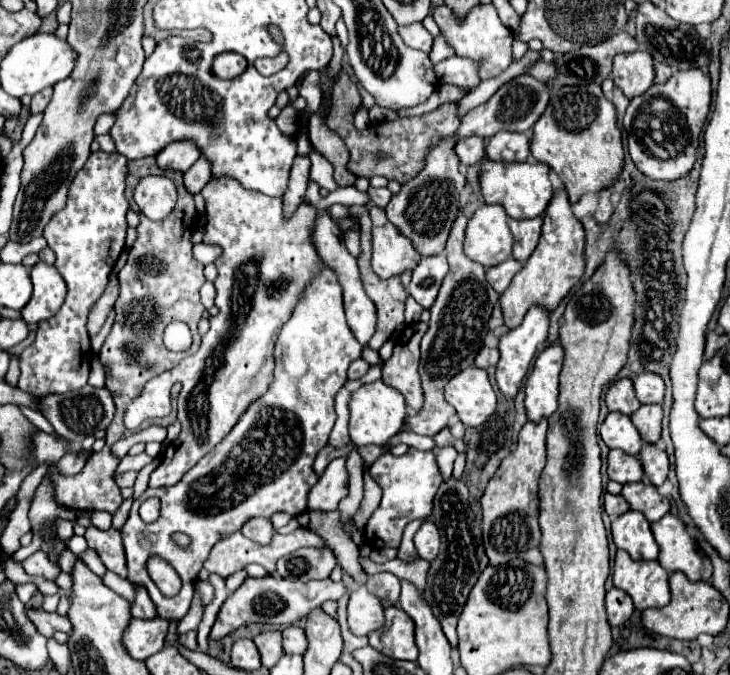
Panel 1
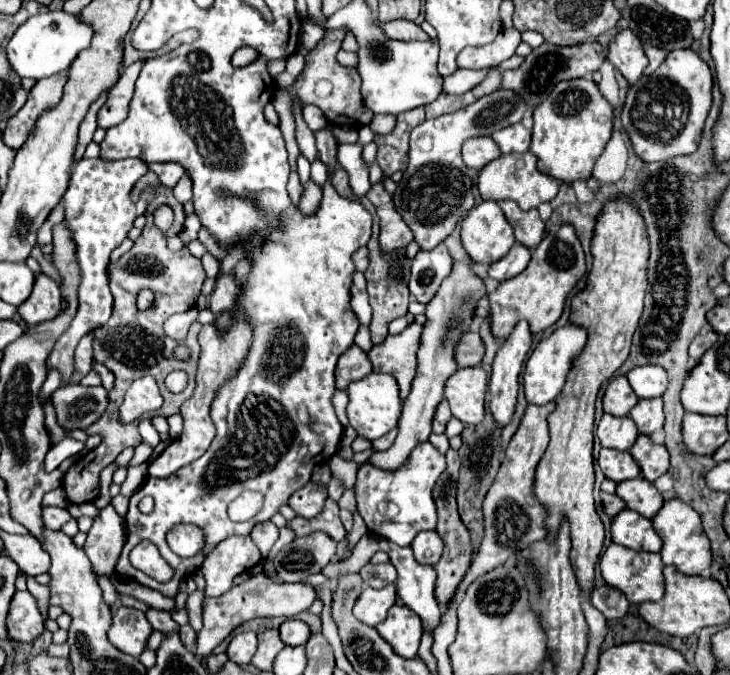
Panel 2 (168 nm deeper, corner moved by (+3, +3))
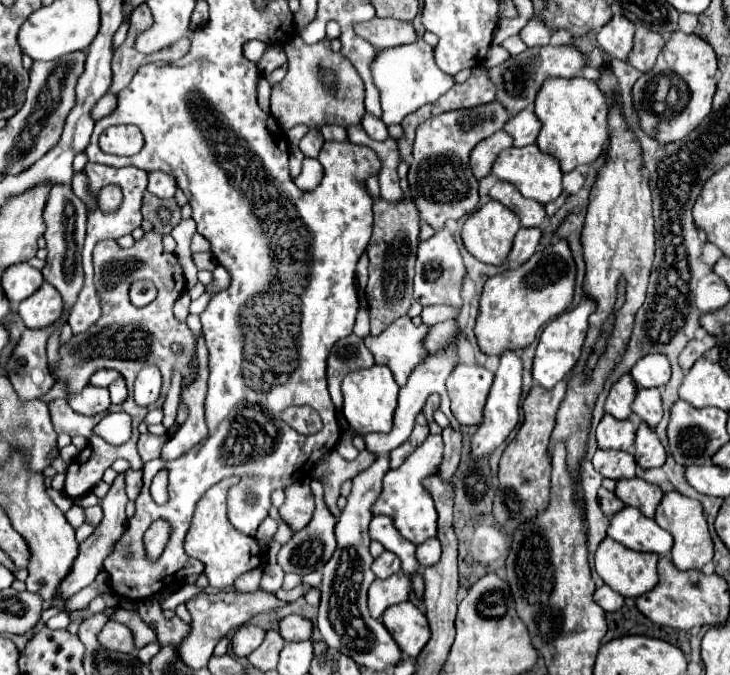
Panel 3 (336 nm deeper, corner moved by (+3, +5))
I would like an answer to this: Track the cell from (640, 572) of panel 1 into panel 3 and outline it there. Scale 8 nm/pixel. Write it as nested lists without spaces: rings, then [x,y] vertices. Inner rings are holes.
[[[605,537],[595,551],[595,571],[599,577],[609,585],[613,591],[621,593],[623,597],[641,597],[643,593],[651,591],[657,585],[657,553],[635,553],[621,543],[613,541],[611,537]]]

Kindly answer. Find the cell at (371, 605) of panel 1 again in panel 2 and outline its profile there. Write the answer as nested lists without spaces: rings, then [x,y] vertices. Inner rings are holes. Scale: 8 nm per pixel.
[[[385,585],[383,589],[365,587],[353,607],[353,615],[359,621],[375,627],[377,623],[381,623],[387,617],[387,611],[391,605],[395,605],[395,601],[397,601],[395,585]]]

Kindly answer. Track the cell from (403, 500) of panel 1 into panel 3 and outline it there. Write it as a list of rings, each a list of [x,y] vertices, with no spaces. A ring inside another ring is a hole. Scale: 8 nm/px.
[[[429,435],[427,441],[411,453],[411,457],[403,463],[403,467],[385,473],[383,491],[373,503],[371,513],[391,517],[399,533],[415,545],[423,543],[429,537],[435,537],[437,535],[437,511],[435,511],[431,493],[423,487],[423,479],[439,473],[441,463],[443,463],[443,439],[441,435]]]

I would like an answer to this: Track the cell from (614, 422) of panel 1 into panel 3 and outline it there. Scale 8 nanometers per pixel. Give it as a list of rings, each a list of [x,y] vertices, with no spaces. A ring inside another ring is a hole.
[[[605,415],[597,425],[597,445],[599,449],[621,449],[627,451],[635,439],[635,425],[627,421],[619,421],[613,415]]]

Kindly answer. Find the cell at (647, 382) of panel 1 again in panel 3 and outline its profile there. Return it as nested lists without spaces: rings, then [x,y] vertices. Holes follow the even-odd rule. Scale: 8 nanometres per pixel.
[[[647,355],[635,363],[631,369],[631,377],[635,379],[637,387],[651,389],[651,387],[665,387],[671,377],[671,367],[665,355]]]

